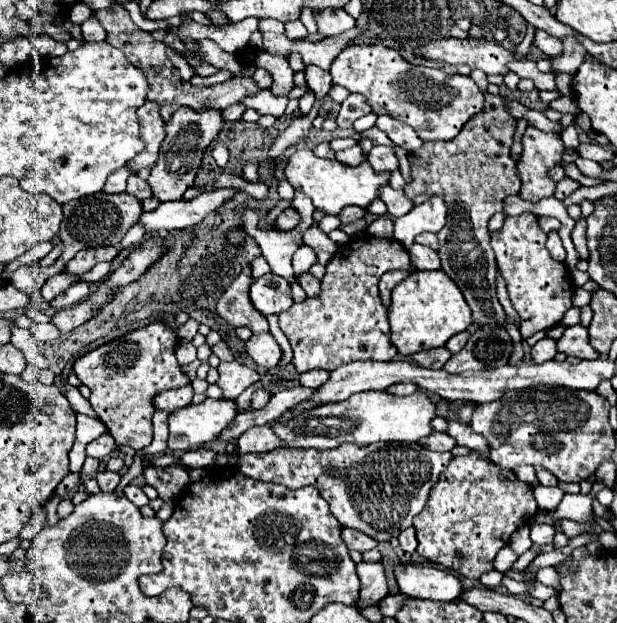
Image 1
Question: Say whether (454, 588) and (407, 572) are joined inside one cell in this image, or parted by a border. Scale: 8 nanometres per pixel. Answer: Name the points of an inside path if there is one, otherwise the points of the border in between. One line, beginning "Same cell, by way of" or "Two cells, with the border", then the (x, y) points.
Same cell, by way of (431, 579)

